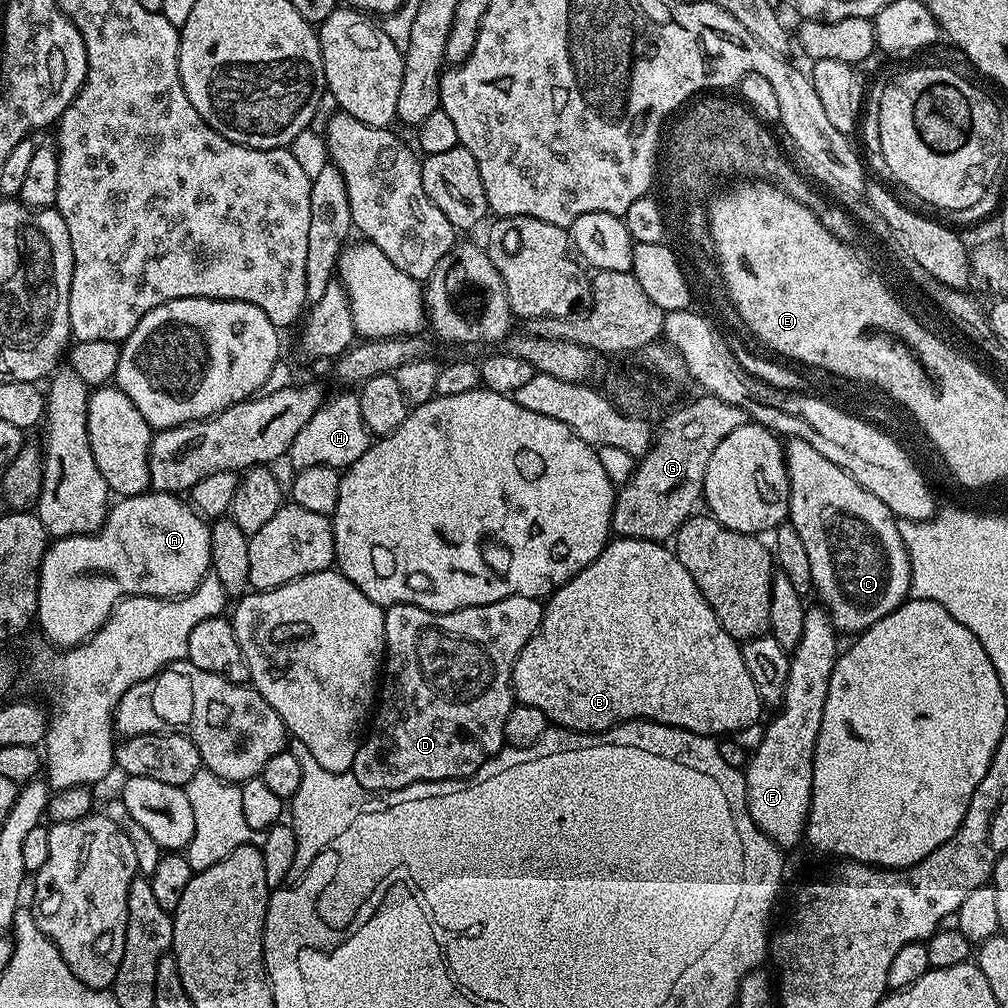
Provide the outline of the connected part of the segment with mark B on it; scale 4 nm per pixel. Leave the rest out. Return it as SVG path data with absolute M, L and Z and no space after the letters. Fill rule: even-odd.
M612 538L590 566L583 568L574 578L570 578L563 586L547 597L544 613L540 619L538 630L522 646L518 658L512 667L512 695L526 706L538 706L542 714L553 725L570 731L597 733L607 732L617 724L626 720L653 720L659 724L669 724L682 730L690 730L699 736L724 738L727 732L740 732L743 728L752 728L760 720L762 705L758 698L758 690L754 690L754 682L746 670L746 662L740 653L741 645L718 622L714 610L702 598L702 590L690 578L686 566L678 562L675 551L671 547L655 540L633 540L631 538Z

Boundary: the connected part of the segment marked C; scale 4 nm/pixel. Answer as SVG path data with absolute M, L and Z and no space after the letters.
M789 439L784 449L784 459L788 466L790 486L788 520L794 530L798 530L798 538L802 538L806 546L815 595L820 595L819 603L841 633L862 633L883 616L889 616L910 596L910 558L896 525L897 517L893 516L882 498L874 498L874 494L870 494L870 490L863 488L846 470L822 458L822 454L818 454L810 442Z

